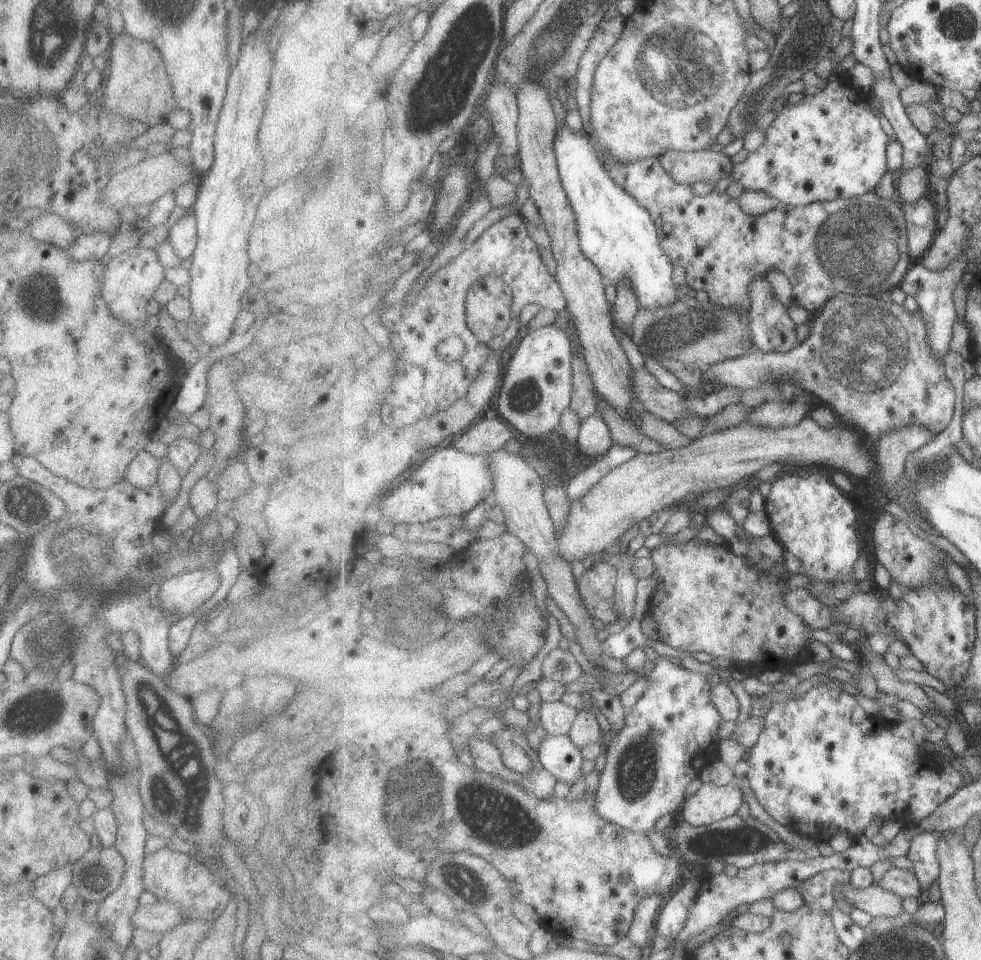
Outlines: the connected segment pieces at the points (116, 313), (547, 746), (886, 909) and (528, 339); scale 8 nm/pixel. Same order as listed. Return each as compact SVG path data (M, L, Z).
M136 246L116 258L106 260L105 276L100 283L102 297L106 300L112 316L134 328L148 325L149 314L146 307L148 302L154 299L160 284L165 281L164 269L165 266L160 263L160 257L156 256L154 249L150 250L144 246Z
M548 735L540 744L539 753L548 770L570 786L588 776L584 771L584 752L568 735Z
M880 883L860 890L846 886L845 898L849 902L846 907L866 910L874 918L876 916L900 916L905 912L902 904L904 898L886 890Z
M556 323L531 330L523 339L508 365L508 378L500 396L500 416L513 425L518 435L524 439L539 441L557 428L564 412L569 410L574 400L574 348L567 330Z

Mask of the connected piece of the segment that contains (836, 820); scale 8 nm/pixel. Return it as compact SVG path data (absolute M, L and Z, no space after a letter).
M820 685L811 688L802 696L792 696L784 700L784 702L774 703L774 708L770 710L770 714L766 717L766 730L762 732L762 738L750 750L747 760L751 768L748 773L752 789L755 791L757 800L765 807L765 810L774 817L777 821L793 828L802 836L814 840L815 843L820 844L824 841L830 840L837 832L844 832L848 837L858 842L864 835L867 828L872 828L872 824L876 824L876 820L880 820L880 816L884 820L892 820L894 816L900 816L902 812L906 812L906 816L912 820L913 823L920 823L926 820L928 816L932 816L944 802L948 802L960 789L964 787L964 777L960 774L960 770L952 764L946 765L942 770L934 770L928 772L926 770L926 762L924 756L920 754L920 746L926 742L926 738L930 736L930 728L924 724L924 720L908 719L901 723L891 723L885 717L869 717L867 721L861 724L854 724L852 716L854 716L854 708L858 704L856 696L849 694L837 688L828 688Z

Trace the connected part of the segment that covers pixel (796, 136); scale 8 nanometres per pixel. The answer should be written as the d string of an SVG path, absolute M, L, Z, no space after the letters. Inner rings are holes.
M808 98L796 105L794 108L788 106L782 115L778 117L777 120L772 124L772 126L767 128L766 139L764 144L752 151L747 159L741 163L735 164L734 169L734 180L739 182L746 191L754 190L754 192L765 192L768 196L776 198L782 204L788 204L788 206L808 206L810 204L816 204L821 202L833 201L839 198L849 199L854 198L855 196L865 195L868 193L873 193L880 186L880 182L884 180L884 176L888 174L889 171L889 158L888 158L888 149L890 148L890 143L892 137L886 134L886 130L882 128L882 122L880 118L874 114L874 110L870 108L869 101L860 102L860 108L858 108L858 102L854 100L846 112L824 112L824 114L818 114L818 112L808 112Z

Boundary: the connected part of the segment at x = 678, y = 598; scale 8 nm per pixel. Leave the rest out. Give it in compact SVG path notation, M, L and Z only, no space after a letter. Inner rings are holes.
M696 538L686 543L661 544L654 548L651 558L657 566L652 577L658 581L658 586L649 600L646 614L652 614L652 620L660 629L656 636L658 644L669 653L681 648L687 655L708 652L731 661L732 656L740 656L734 662L745 662L755 669L760 666L785 669L810 661L813 656L810 648L815 641L810 638L813 628L786 602L791 588L782 562L774 562L770 556L756 562L750 556L740 556L727 541L712 545Z

